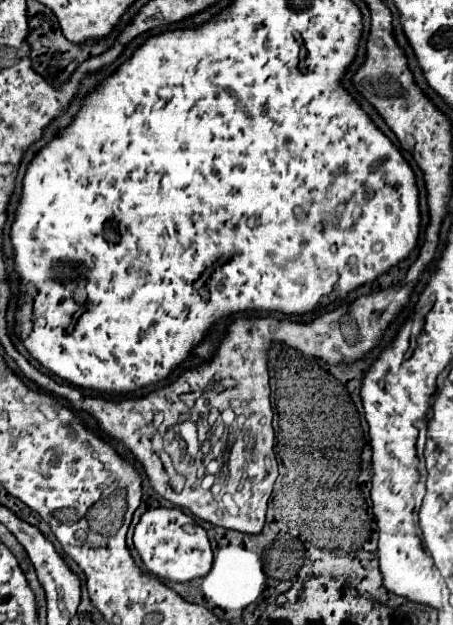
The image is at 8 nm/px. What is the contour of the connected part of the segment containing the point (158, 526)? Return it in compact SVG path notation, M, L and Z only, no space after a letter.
M159 507L143 513L133 533L133 545L145 569L159 579L187 583L195 577L205 577L213 567L213 551L205 529L197 525L191 515L175 507Z

